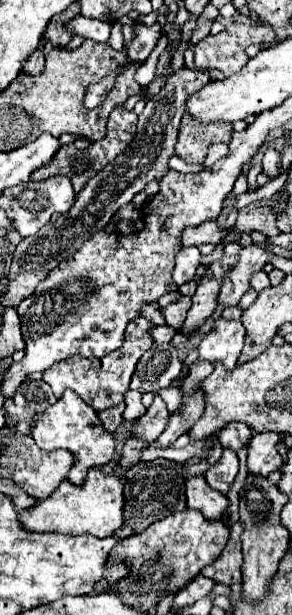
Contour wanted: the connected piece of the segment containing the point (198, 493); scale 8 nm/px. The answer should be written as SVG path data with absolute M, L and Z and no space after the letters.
M203 475L191 477L187 481L187 507L197 509L207 517L209 521L221 521L229 509L229 497L223 493L217 493L205 483Z

